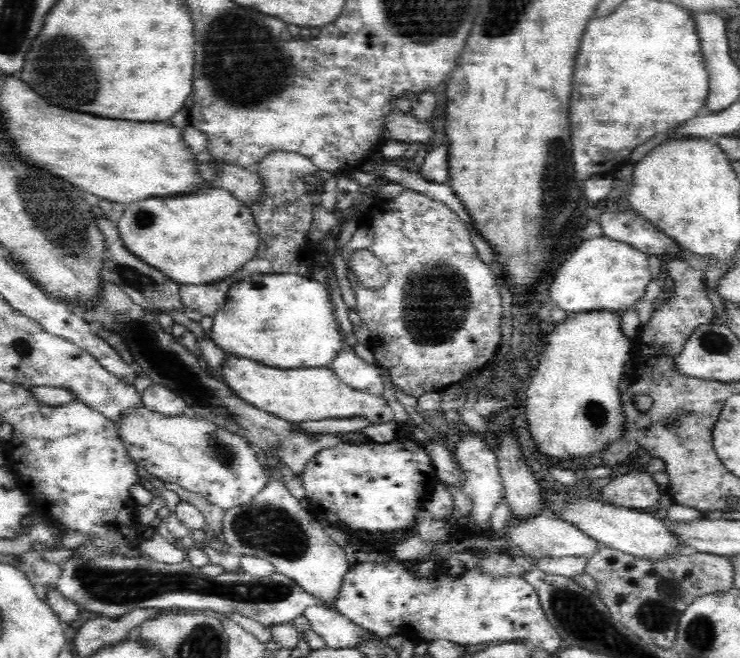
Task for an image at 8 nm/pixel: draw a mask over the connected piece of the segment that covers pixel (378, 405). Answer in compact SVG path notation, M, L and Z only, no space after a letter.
M226 353L226 362L220 372L222 380L238 398L288 423L344 419L384 424L395 420L394 411L384 397L344 384L330 367L281 369Z

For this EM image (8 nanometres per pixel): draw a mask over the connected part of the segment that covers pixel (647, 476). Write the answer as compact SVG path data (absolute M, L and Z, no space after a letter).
M632 468L629 474L613 478L601 489L605 502L618 507L646 511L659 503L662 494L653 480L653 474L643 468Z

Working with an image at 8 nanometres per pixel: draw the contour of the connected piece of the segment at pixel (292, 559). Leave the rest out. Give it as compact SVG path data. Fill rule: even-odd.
M270 476L265 488L252 497L248 504L225 511L222 527L222 540L236 554L256 556L270 562L275 572L289 576L307 594L323 600L324 606L338 612L336 598L350 567L347 554L324 531L312 511L302 507L300 499L290 494L282 476Z

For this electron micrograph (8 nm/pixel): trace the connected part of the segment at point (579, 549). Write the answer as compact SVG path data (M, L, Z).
M549 513L538 514L534 517L528 517L528 520L516 520L510 518L508 526L506 526L506 534L510 538L510 542L514 542L515 546L529 557L538 558L562 558L562 556L584 557L590 560L598 550L599 543L583 532L580 532L576 526L572 526L569 522L564 522L557 516Z

